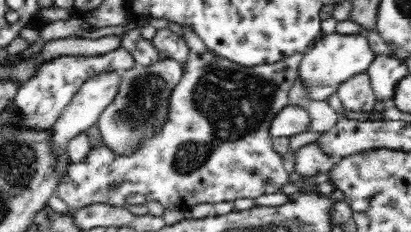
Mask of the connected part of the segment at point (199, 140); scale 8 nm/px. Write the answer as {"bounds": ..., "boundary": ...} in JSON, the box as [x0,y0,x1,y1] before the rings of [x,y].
{"bounds":[55,25,303,210],"boundary":[[[181,25],[181,36],[190,46],[189,62],[184,65],[185,72],[167,100],[163,122],[128,154],[118,154],[101,138],[97,144],[89,144],[83,160],[70,162],[55,194],[72,210],[97,203],[126,208],[126,200],[133,194],[143,194],[147,201],[157,200],[165,208],[186,209],[203,202],[215,204],[277,194],[288,183],[289,173],[284,169],[282,155],[273,151],[269,128],[274,116],[290,104],[290,88],[297,82],[303,54],[295,53],[274,64],[249,68],[213,55],[191,26]]]}

